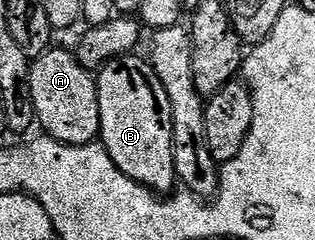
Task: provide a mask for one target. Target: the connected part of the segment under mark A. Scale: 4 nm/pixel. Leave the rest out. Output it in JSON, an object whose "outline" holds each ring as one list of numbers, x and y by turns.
{"outline":[[50,48,29,67,31,100,35,100,36,125,42,126,50,138,65,145,77,146,96,143,101,133,99,120,99,92,94,71,79,62,72,49]]}

